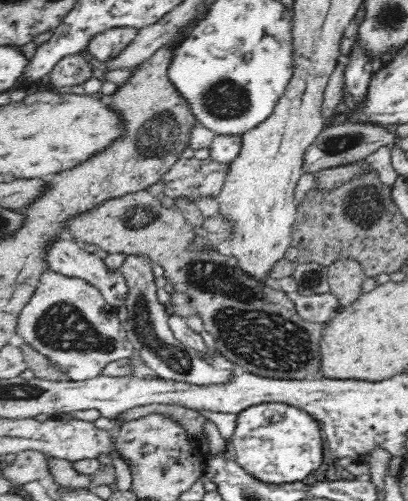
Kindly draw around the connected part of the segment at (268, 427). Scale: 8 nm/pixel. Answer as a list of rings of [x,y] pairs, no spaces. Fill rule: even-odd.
[[[268,402],[245,408],[237,414],[235,431],[230,438],[229,447],[236,455],[236,463],[257,480],[270,484],[301,482],[312,477],[312,472],[323,464],[323,443],[320,423],[304,409],[290,404]]]

